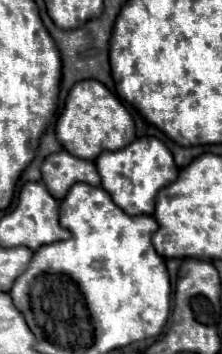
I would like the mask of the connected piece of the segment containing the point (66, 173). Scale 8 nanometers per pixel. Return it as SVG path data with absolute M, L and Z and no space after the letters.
M68 151L54 153L42 163L42 181L46 183L52 197L62 201L74 183L88 183L100 187L100 175L92 161L72 157Z

